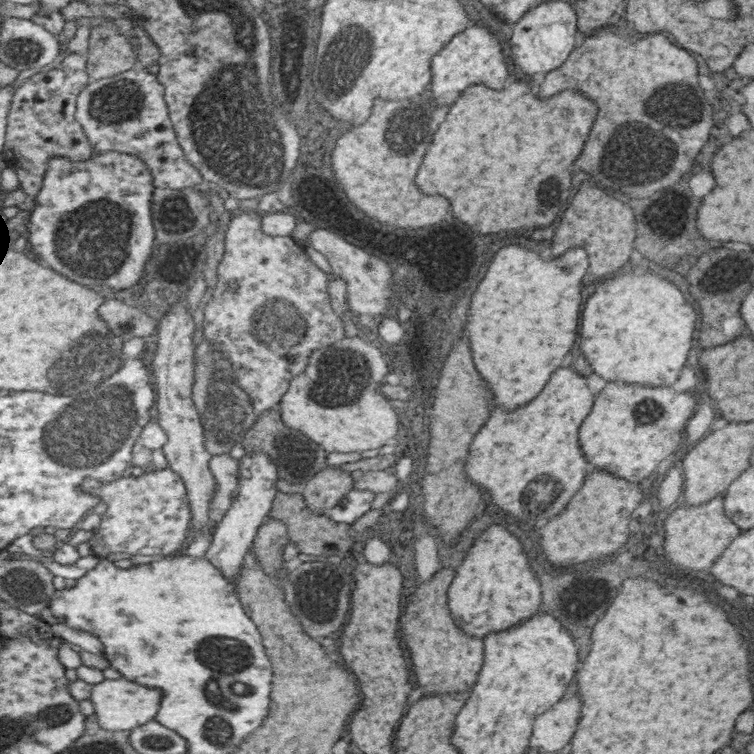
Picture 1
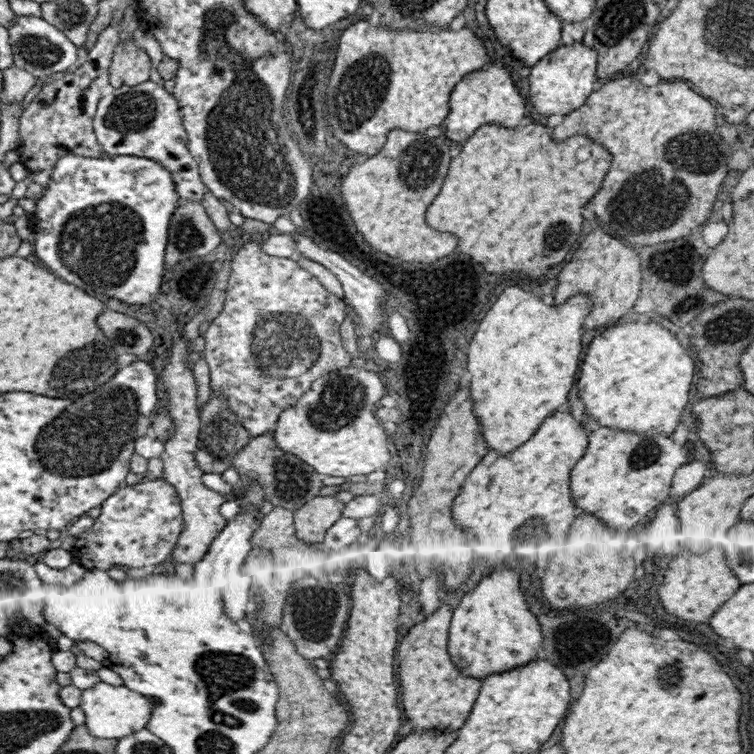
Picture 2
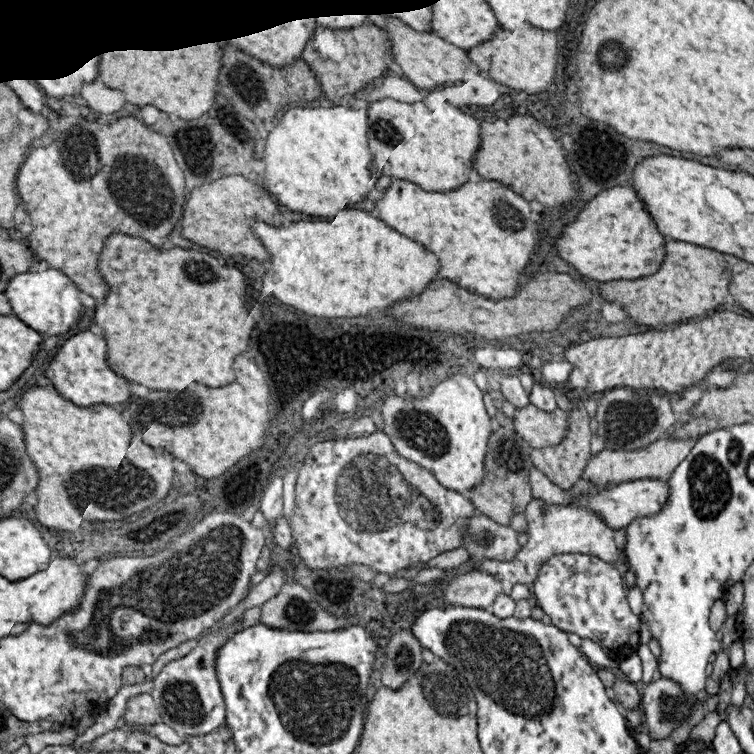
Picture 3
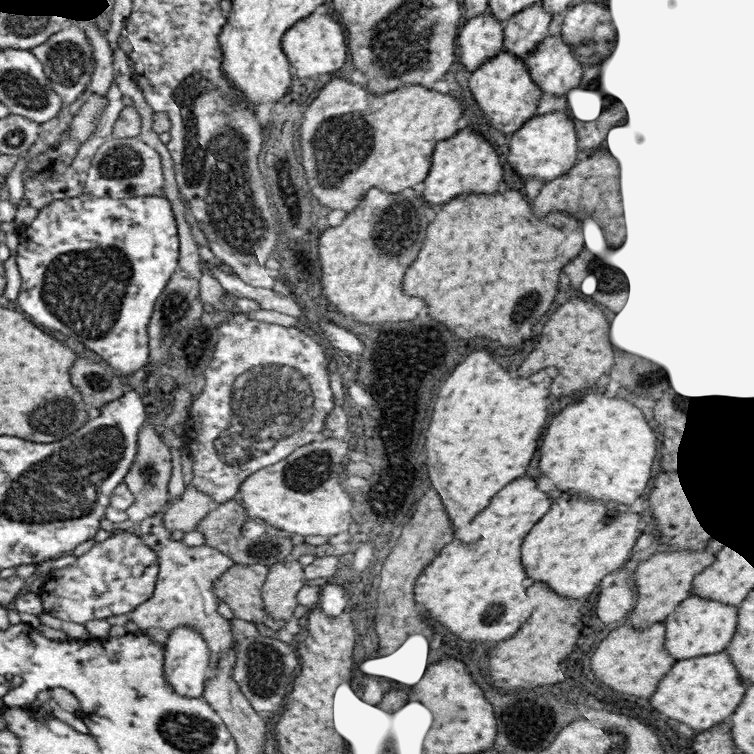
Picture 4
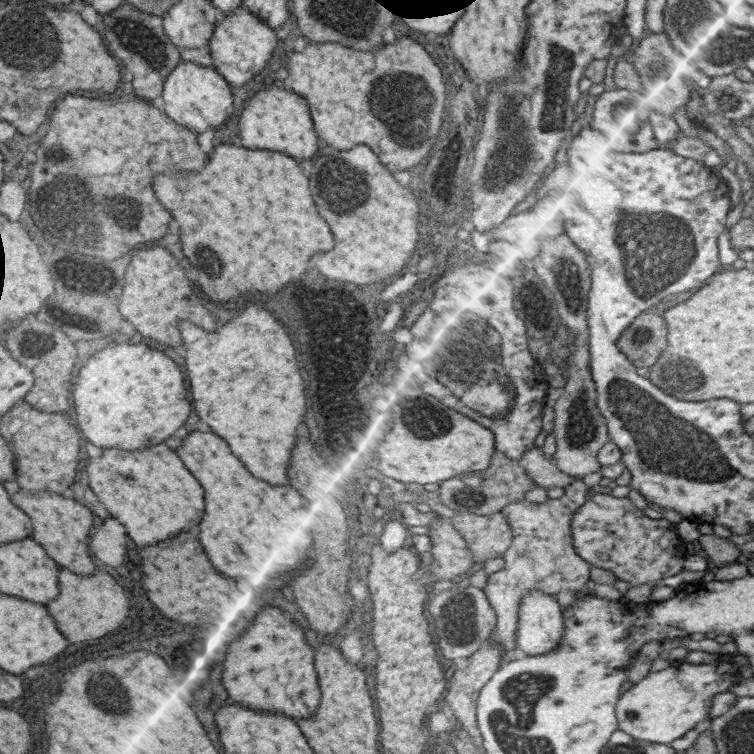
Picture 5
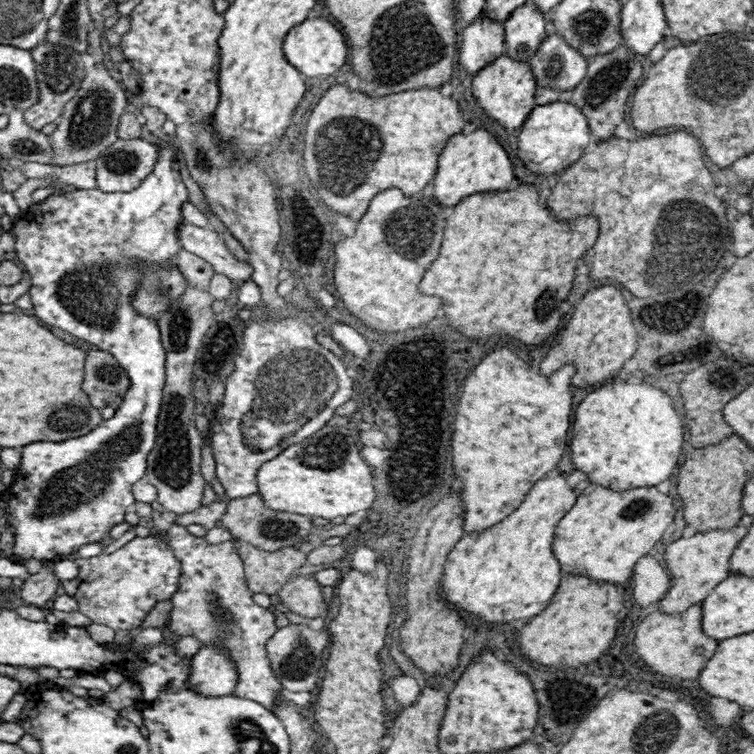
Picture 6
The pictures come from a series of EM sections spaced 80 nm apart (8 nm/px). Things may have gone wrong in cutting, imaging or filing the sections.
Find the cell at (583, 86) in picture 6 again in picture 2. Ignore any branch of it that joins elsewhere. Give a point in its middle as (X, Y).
(622, 18)

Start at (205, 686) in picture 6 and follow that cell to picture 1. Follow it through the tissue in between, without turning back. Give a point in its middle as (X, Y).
(232, 540)

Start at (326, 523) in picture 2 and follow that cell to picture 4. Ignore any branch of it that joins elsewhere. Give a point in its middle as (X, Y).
(283, 580)

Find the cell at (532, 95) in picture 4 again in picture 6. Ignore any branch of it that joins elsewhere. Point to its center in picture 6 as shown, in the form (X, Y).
(504, 90)

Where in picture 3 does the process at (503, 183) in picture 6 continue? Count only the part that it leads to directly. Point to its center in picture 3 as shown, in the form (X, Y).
(80, 372)

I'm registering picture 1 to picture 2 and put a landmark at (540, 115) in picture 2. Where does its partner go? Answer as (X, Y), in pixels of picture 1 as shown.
(520, 82)

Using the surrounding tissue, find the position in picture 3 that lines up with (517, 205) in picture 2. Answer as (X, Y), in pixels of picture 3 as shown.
(170, 314)

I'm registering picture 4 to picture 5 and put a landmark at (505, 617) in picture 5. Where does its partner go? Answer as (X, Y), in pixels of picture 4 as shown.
(213, 666)

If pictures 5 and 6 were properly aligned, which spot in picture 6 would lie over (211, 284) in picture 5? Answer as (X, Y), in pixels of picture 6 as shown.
(548, 318)

